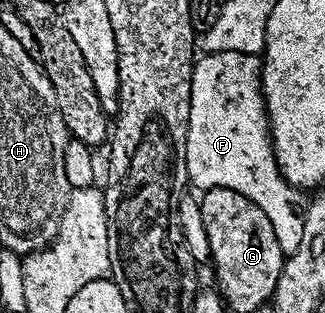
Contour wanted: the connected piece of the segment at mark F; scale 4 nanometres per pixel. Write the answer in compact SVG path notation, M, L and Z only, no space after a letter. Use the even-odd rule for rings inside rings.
M234 50L202 53L193 64L191 80L191 116L187 128L187 172L189 182L204 192L215 188L231 188L243 196L247 196L263 212L267 212L267 220L275 228L275 236L279 240L279 248L286 256L297 251L303 240L302 191L288 182L281 173L277 159L273 153L273 139L269 133L269 115L265 111L265 96L261 88L262 59L255 54L244 54Z

